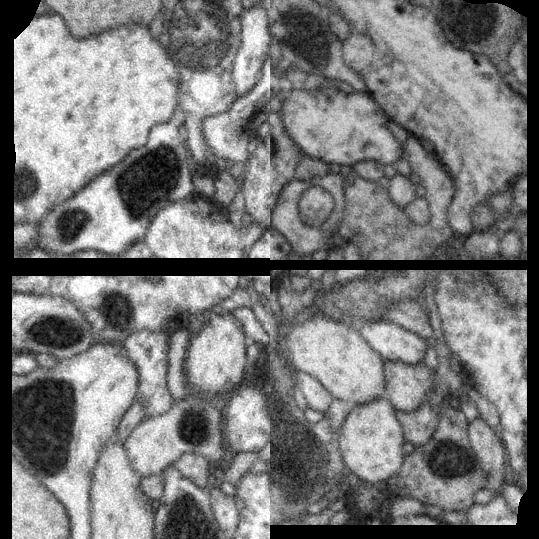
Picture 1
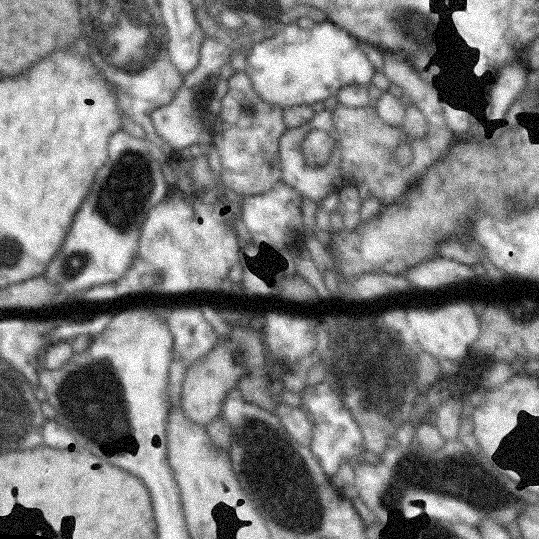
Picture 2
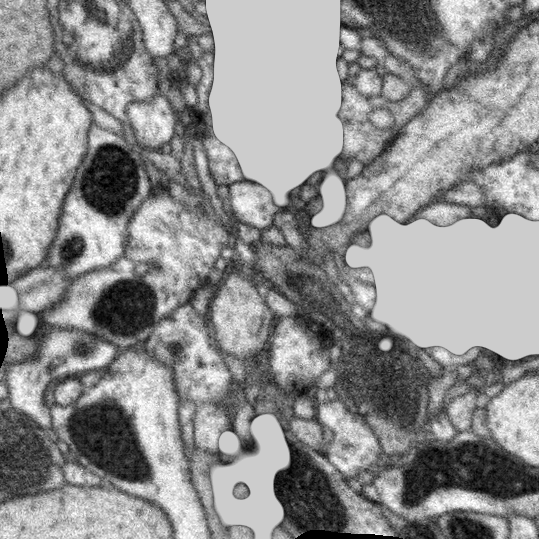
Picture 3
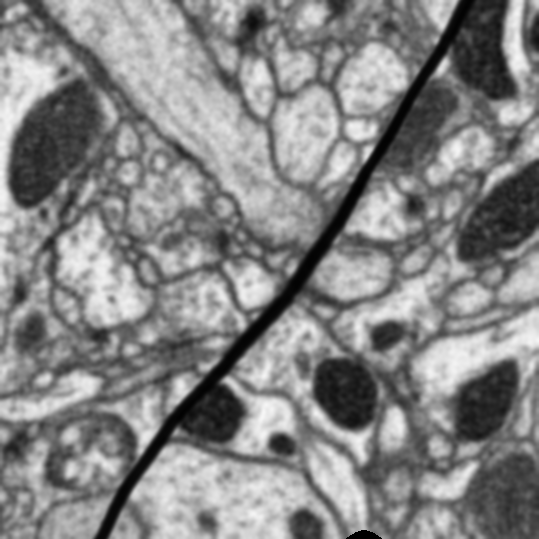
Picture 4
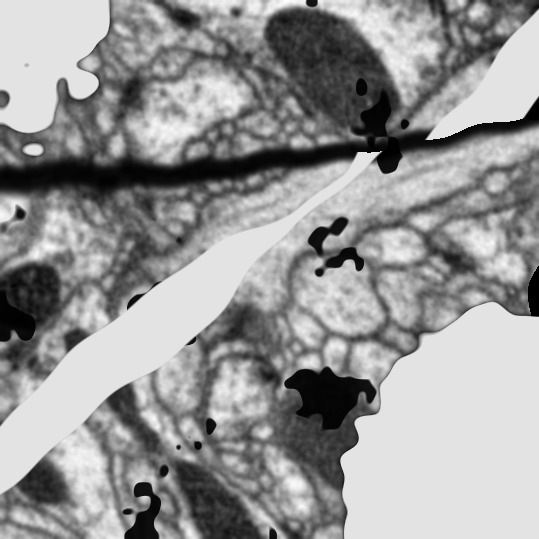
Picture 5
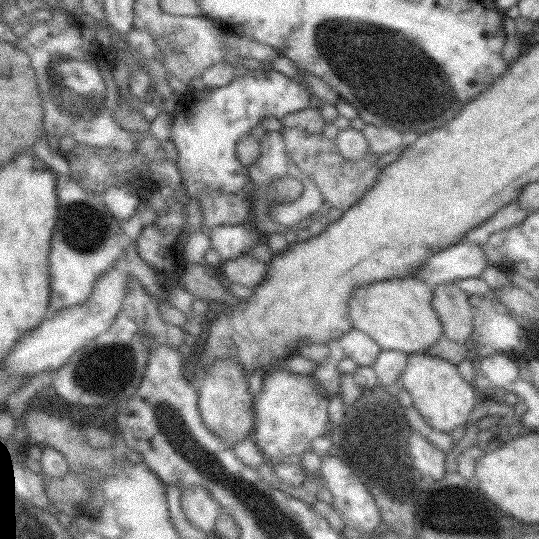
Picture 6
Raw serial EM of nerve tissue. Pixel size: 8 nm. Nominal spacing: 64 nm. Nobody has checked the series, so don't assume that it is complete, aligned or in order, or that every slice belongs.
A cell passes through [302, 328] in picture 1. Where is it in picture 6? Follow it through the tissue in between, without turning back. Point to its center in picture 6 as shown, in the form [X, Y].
[399, 314]

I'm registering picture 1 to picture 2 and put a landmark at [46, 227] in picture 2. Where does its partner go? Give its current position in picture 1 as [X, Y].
[67, 177]

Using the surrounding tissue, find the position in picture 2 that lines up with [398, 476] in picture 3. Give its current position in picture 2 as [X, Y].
[379, 476]

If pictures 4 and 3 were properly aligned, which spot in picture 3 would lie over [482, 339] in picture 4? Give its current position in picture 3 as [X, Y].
[169, 446]

